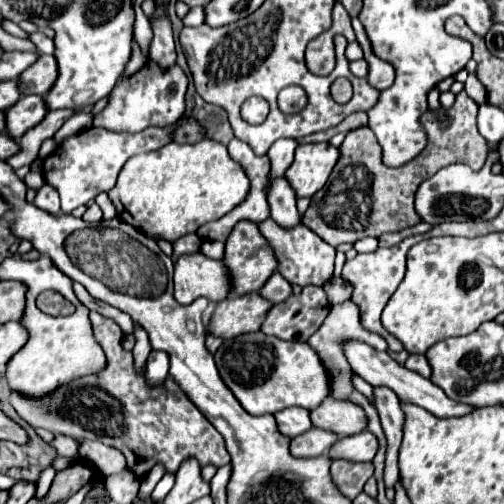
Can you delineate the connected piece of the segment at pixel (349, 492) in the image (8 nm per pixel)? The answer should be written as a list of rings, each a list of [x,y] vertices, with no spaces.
[[[332,461],[332,467],[330,467],[332,481],[340,489],[340,493],[344,497],[348,497],[348,499],[354,499],[362,491],[366,479],[370,479],[372,473],[374,473],[372,463]]]

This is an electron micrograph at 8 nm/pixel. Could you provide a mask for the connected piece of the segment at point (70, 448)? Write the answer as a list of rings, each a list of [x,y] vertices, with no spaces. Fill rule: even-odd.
[[[56,435],[56,437],[50,441],[50,447],[54,447],[60,457],[70,457],[70,459],[78,457],[78,441],[72,439],[72,437]]]

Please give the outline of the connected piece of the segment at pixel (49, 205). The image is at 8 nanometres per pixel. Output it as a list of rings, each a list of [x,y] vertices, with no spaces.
[[[44,183],[38,191],[36,191],[36,199],[34,199],[34,205],[52,213],[52,215],[58,215],[60,213],[60,199],[58,199],[58,193],[52,185]]]

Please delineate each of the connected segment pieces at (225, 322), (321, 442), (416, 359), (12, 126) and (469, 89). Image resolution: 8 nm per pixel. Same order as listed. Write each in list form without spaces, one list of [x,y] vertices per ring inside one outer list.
[[[258,293],[244,297],[228,297],[216,305],[208,321],[208,335],[220,339],[232,339],[242,333],[258,331],[264,313],[272,307],[270,301],[262,301]]]
[[[312,427],[306,433],[290,439],[290,453],[294,457],[318,457],[324,455],[336,439],[338,439],[336,433]]]
[[[410,355],[408,361],[406,361],[406,367],[420,373],[420,375],[424,375],[424,377],[430,377],[430,365],[428,365],[424,355]]]
[[[38,95],[22,97],[16,105],[6,111],[6,133],[12,139],[20,139],[32,125],[44,119],[48,109],[44,109],[44,99]]]
[[[475,72],[468,74],[467,80],[464,83],[464,89],[478,105],[486,102],[486,89],[477,78]]]

